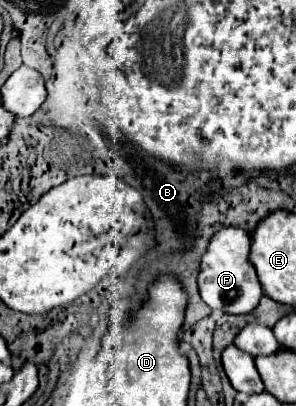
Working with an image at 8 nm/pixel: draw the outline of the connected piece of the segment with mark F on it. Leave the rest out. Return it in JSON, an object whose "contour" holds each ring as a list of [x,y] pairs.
{"contour":[[[227,227],[213,235],[209,249],[203,255],[199,273],[199,293],[201,299],[211,309],[223,311],[227,315],[241,315],[251,313],[259,305],[259,299],[263,297],[263,287],[249,261],[249,253],[251,253],[251,237],[243,229]]]}

